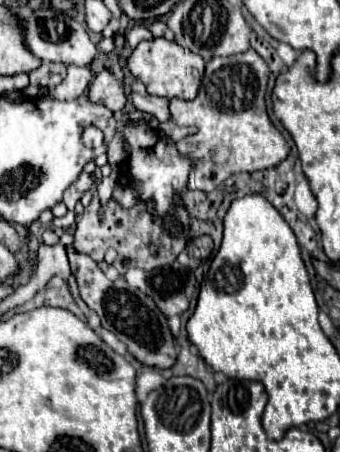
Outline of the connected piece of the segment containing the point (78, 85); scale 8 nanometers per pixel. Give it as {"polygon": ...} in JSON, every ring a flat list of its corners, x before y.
{"polygon":[[68,66,68,76,52,88,40,88,40,94,44,98,54,98,54,100,74,100,84,94,92,80,92,72,86,66]]}

